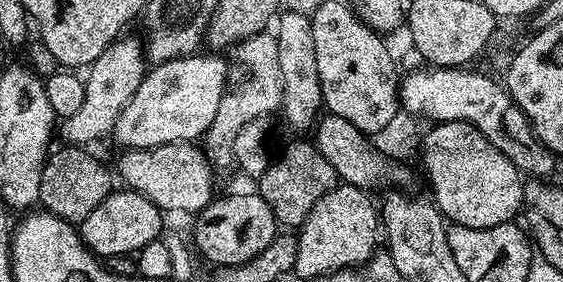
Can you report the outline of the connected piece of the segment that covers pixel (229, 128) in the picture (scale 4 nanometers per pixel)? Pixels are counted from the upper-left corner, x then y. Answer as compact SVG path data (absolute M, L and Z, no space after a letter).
M270 31L259 32L250 36L241 45L243 60L247 63L247 73L240 84L232 83L221 98L221 106L217 106L217 114L213 122L209 122L209 130L202 137L201 144L205 149L211 167L216 170L232 167L235 164L233 154L233 138L247 125L252 118L271 116L280 111L282 102L282 72L278 66L278 42Z

